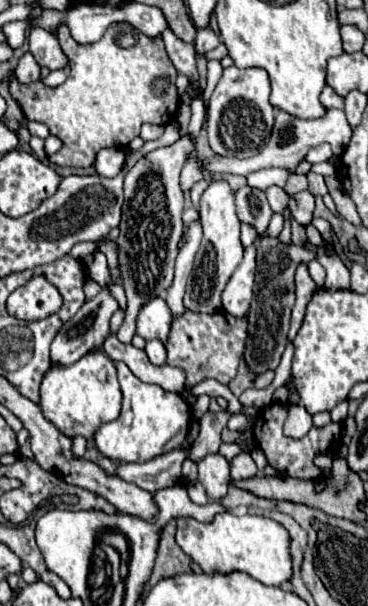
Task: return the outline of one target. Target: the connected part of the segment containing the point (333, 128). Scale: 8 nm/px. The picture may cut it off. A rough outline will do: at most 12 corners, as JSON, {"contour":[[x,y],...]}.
{"contour":[[275,109],[273,137],[249,159],[213,155],[201,165],[247,175],[265,167],[295,173],[311,147],[351,141],[343,109],[299,119]]}

